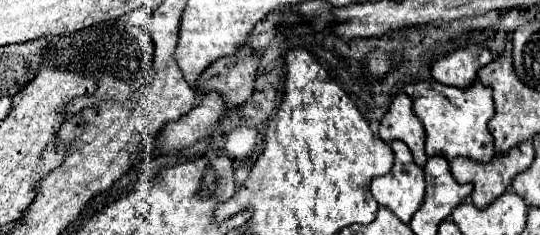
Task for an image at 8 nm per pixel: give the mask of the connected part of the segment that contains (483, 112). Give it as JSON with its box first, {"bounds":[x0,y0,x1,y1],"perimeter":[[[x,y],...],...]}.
{"bounds":[406,80,496,164],"perimeter":[[[432,80],[406,86],[406,94],[414,102],[414,114],[424,124],[428,158],[442,156],[448,162],[452,162],[454,158],[470,158],[474,162],[486,164],[496,156],[494,140],[488,132],[488,122],[496,114],[490,88],[482,86],[478,80],[468,90],[450,88]]]}

